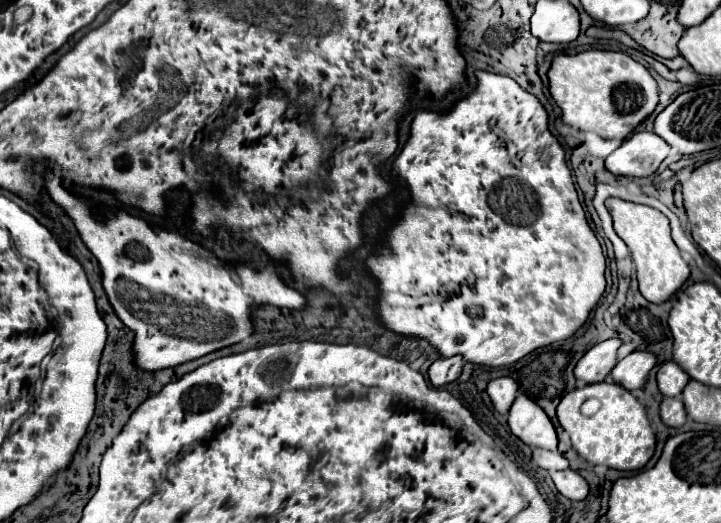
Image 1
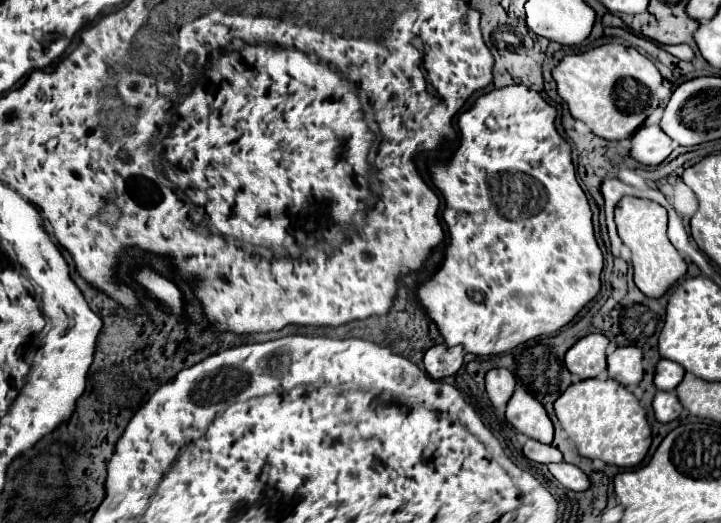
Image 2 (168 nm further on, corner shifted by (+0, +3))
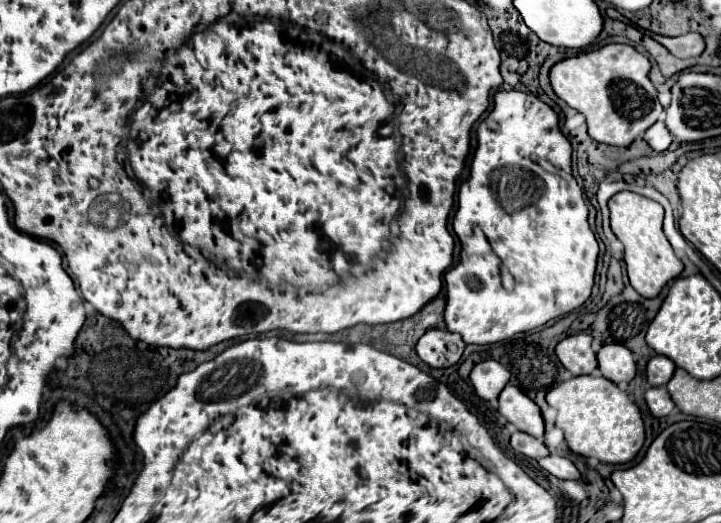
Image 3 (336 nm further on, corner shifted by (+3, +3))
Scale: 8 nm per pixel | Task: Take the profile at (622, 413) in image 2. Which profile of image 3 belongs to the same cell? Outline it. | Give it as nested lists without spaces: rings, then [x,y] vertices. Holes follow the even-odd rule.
[[[579,375],[551,387],[547,403],[557,409],[555,425],[563,429],[565,441],[573,453],[597,457],[603,463],[629,463],[643,447],[643,419],[639,407],[609,379]]]

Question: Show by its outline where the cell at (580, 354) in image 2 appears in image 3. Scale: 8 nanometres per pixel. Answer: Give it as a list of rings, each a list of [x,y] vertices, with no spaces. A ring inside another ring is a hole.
[[[579,333],[579,335],[571,335],[559,341],[559,345],[555,347],[555,353],[561,365],[573,375],[589,375],[597,367],[597,359],[591,349],[591,341],[593,341],[591,335]]]

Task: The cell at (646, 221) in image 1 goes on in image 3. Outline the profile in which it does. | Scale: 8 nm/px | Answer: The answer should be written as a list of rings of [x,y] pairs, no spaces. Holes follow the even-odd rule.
[[[621,191],[609,199],[609,211],[611,229],[617,235],[617,239],[625,245],[625,263],[631,287],[641,297],[657,297],[659,291],[671,279],[679,277],[683,271],[683,263],[677,259],[673,247],[667,243],[667,237],[663,235],[663,207],[643,195]]]

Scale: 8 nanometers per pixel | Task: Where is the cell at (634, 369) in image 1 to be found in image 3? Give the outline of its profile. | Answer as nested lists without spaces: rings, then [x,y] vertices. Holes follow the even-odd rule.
[[[603,345],[597,353],[597,363],[603,377],[613,383],[629,383],[635,377],[633,353],[625,345]]]

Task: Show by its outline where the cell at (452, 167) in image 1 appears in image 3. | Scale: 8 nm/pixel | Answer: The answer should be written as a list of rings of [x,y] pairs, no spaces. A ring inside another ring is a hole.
[[[499,91],[495,95],[493,111],[477,129],[477,151],[471,163],[471,175],[459,187],[459,207],[453,219],[453,231],[459,239],[471,237],[473,229],[481,227],[495,253],[463,253],[459,265],[445,275],[445,323],[449,331],[463,335],[467,343],[491,345],[505,341],[515,333],[537,329],[573,311],[589,299],[599,245],[587,223],[589,209],[583,191],[571,175],[571,153],[571,141],[559,131],[557,113],[549,105],[521,91]],[[501,263],[505,263],[513,275],[513,289],[505,289],[501,283]]]

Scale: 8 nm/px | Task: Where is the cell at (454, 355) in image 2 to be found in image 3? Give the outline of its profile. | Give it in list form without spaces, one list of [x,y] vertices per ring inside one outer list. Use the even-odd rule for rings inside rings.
[[[427,329],[425,335],[417,343],[419,357],[429,367],[451,367],[455,365],[465,349],[465,341],[459,333],[441,331],[441,329]]]

